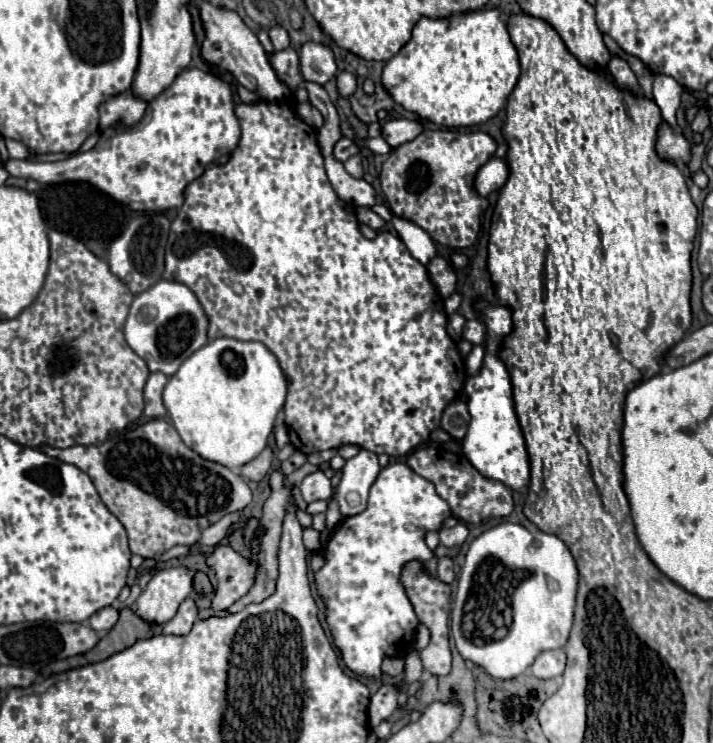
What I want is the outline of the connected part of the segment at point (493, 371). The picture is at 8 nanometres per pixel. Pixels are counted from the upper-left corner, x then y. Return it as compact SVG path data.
M477 300L473 308L477 314L481 314L479 320L485 324L485 344L483 344L485 358L483 358L481 370L475 376L469 376L465 380L463 392L467 394L471 422L463 438L463 454L485 478L501 480L511 490L525 490L529 484L529 456L527 456L523 432L515 414L511 376L499 356L505 336L513 332L513 320L511 320L513 310L509 306L503 306L499 302L489 302L489 300Z

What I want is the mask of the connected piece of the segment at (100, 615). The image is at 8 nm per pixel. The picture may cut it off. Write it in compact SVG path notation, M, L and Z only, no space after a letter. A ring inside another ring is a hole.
M107 606L107 608L101 608L97 610L91 618L89 618L89 624L91 628L95 628L97 632L101 630L111 630L115 626L115 622L119 620L119 610L115 606Z

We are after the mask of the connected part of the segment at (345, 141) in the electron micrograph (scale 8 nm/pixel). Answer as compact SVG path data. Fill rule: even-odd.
M341 138L337 144L335 144L335 158L337 160L341 160L341 162L345 162L347 158L351 158L351 156L355 156L359 152L359 148L355 146L355 142L351 140L351 138Z

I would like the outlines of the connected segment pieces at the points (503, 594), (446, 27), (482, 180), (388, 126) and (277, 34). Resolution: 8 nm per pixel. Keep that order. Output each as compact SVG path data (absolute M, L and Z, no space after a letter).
M501 522L477 536L465 556L451 610L451 632L459 654L487 670L493 678L515 678L523 674L539 652L563 648L573 624L577 594L577 566L561 538L545 532L529 532L521 524Z
M481 8L437 20L421 18L415 24L413 36L405 48L401 48L401 52L385 64L381 80L393 100L405 110L415 112L417 116L427 118L439 126L459 128L487 122L505 108L507 98L519 80L519 58L509 38L507 24L501 18L501 8Z
M491 158L485 166L481 166L481 172L477 172L477 192L481 196L491 194L493 190L499 190L505 186L509 178L509 166L505 158Z
M405 118L391 119L382 127L382 136L392 148L397 148L405 142L411 142L423 132L421 122L405 120Z
M281 26L269 28L269 38L271 38L275 50L287 50L289 48L289 34L285 28L281 28Z

